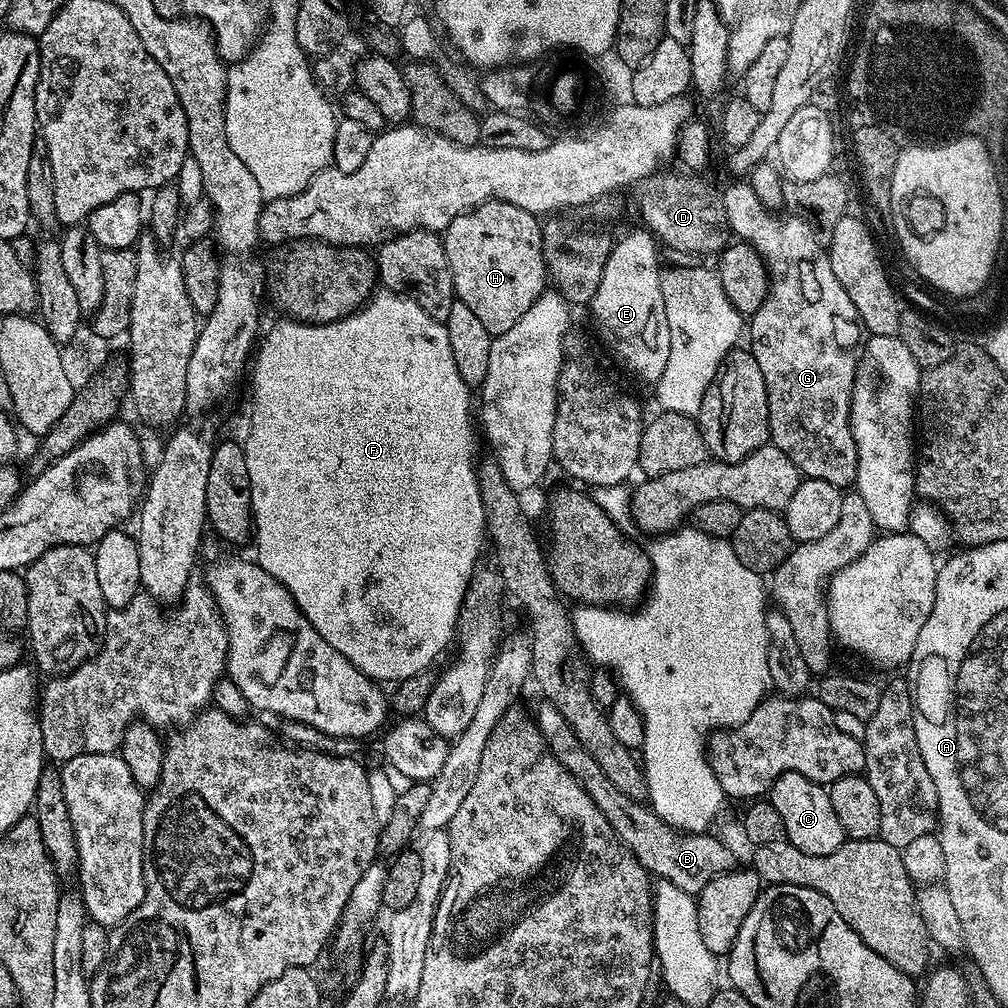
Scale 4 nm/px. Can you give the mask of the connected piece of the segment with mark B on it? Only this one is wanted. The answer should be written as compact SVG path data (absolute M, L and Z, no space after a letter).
M547 700L541 703L534 720L544 736L545 743L551 743L552 753L568 767L576 781L584 785L592 801L600 807L602 814L610 822L613 832L619 836L621 843L649 874L653 877L660 876L656 878L697 897L706 886L706 882L737 867L738 860L735 854L718 837L703 832L679 832L678 829L671 828L657 812L652 811L651 807L630 800L626 794L620 793L607 780L606 774L599 769L598 762L584 747L581 747L577 739L569 738L553 742L554 732L569 733L570 725L555 704Z

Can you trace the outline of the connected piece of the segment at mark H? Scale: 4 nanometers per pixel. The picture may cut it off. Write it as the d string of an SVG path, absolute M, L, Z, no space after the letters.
M488 200L477 208L458 214L458 218L454 218L454 222L444 229L442 239L457 301L470 306L471 312L493 337L510 330L510 326L514 326L514 322L518 322L518 318L522 318L522 314L526 314L526 310L530 310L530 306L534 306L537 298L546 291L544 229L537 213L522 210L522 206L514 206L510 202Z

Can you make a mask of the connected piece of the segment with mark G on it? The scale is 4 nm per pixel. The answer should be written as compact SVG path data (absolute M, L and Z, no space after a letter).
M732 182L728 189L723 189L722 199L724 202L724 213L728 219L728 226L733 237L751 244L752 249L764 259L764 264L768 268L768 293L766 302L758 306L758 310L747 321L746 340L750 345L750 350L754 354L754 362L758 362L758 370L762 370L762 378L766 381L766 394L768 395L768 434L771 443L776 445L790 462L800 471L801 477L809 480L821 480L830 482L830 486L844 490L846 486L855 485L856 471L858 470L858 450L854 446L854 434L850 426L850 406L852 405L852 387L856 377L856 365L858 363L858 349L862 344L862 325L854 310L854 302L850 302L850 294L842 290L842 282L838 282L838 277L834 274L834 266L830 266L827 247L818 237L817 229L806 223L802 218L791 214L781 214L779 211L762 206L762 198L754 194L754 190L747 182Z

